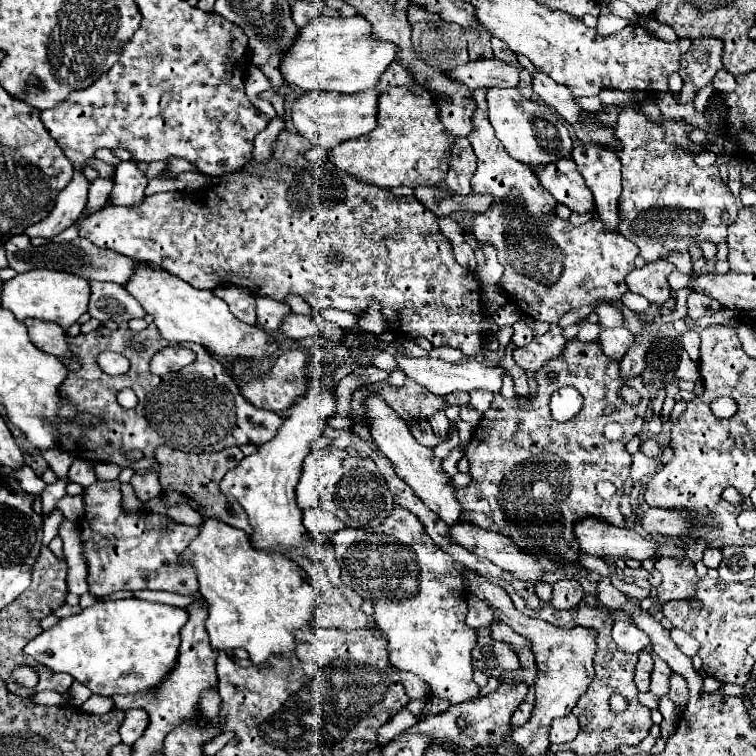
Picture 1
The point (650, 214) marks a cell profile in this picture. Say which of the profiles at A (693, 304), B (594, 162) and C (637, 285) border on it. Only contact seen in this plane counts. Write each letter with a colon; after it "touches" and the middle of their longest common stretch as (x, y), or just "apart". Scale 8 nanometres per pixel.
A: apart
B: touches (621, 190)
C: touches (655, 260)

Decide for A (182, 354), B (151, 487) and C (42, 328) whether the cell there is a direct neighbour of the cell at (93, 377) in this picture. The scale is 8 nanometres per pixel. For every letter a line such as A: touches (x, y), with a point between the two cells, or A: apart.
A: touches (171, 372)
B: touches (146, 470)
C: touches (68, 348)

